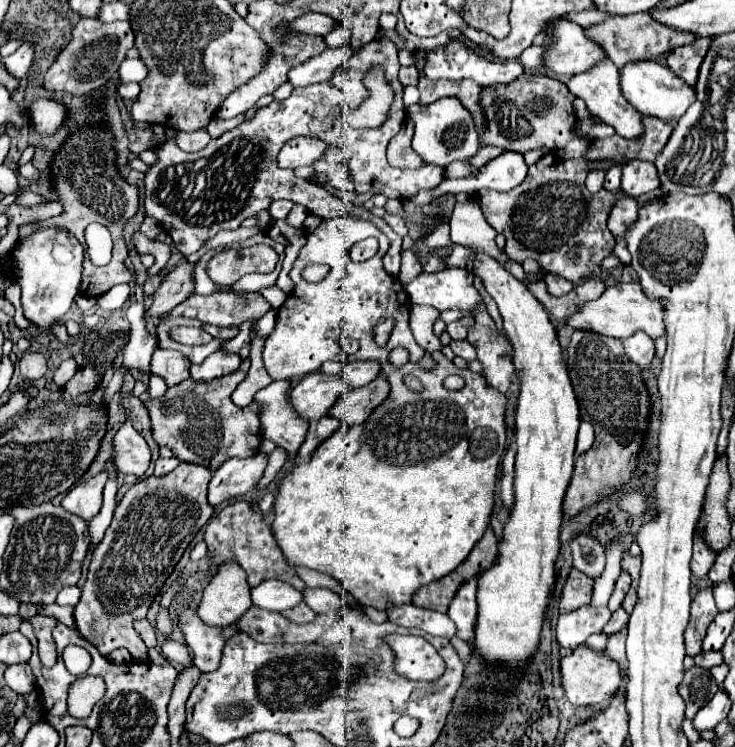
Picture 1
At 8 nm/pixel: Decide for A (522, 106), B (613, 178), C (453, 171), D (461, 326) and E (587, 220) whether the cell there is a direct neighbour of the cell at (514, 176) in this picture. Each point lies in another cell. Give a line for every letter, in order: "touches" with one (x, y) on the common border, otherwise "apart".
A: touches (515, 151)
B: apart
C: touches (462, 177)
D: apart
E: touches (506, 190)

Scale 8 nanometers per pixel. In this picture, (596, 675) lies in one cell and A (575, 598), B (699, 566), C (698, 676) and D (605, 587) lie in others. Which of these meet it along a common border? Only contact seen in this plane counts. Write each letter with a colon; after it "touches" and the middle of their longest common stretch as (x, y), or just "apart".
A: apart
B: apart
C: apart
D: apart

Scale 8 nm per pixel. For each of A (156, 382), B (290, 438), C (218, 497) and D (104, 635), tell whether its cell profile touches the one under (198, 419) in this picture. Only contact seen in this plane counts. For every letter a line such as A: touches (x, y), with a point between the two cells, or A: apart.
A: touches (160, 396)
B: touches (260, 416)
C: touches (234, 456)
D: touches (197, 464)

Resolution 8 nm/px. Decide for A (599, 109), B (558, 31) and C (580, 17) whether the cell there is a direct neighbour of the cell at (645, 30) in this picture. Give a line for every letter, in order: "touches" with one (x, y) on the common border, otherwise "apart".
A: touches (612, 62)
B: touches (595, 42)
C: touches (598, 22)

